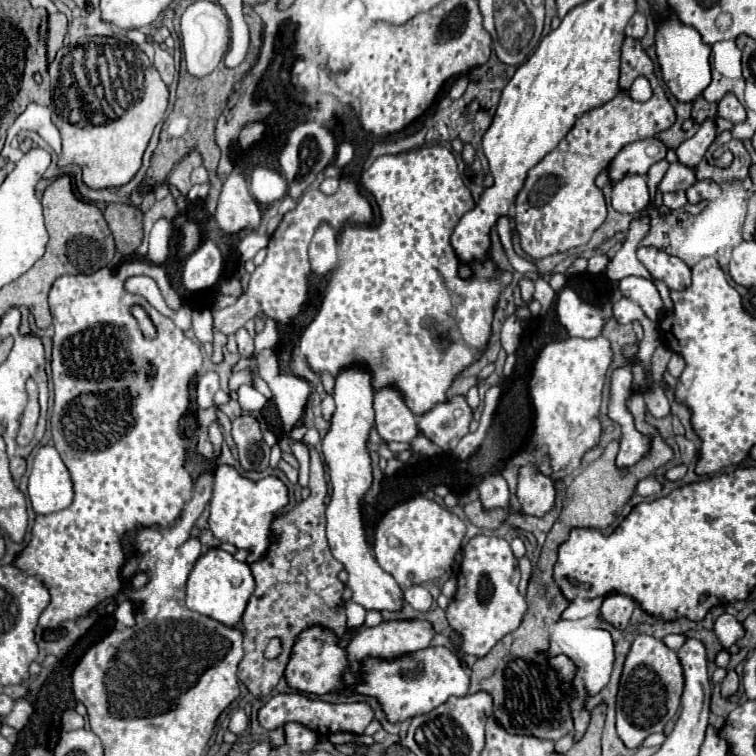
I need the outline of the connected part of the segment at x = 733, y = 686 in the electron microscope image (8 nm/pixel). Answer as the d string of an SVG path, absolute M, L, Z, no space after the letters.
M728 669L728 675L726 675L726 679L722 681L722 697L728 699L728 697L732 697L736 691L738 691L738 675L736 675L734 669Z

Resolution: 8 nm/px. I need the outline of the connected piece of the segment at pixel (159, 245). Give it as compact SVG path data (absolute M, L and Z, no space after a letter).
M160 219L154 223L152 227L152 233L150 233L150 247L148 247L148 259L150 263L156 263L156 265L162 265L168 257L168 241L170 241L170 235L172 235L172 221L166 221L166 219Z

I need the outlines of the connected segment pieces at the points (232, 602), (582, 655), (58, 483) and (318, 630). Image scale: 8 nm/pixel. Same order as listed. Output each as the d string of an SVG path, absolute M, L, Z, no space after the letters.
M210 547L204 555L198 557L186 581L186 607L206 617L212 617L228 627L234 627L240 623L252 591L254 591L254 577L250 573L248 563L236 561L230 553L226 553L220 547Z
M558 621L550 627L550 639L560 645L560 651L566 651L578 665L584 665L584 685L594 695L602 687L606 687L612 665L614 665L614 643L608 631L592 629L592 627L578 627L576 621Z
M44 445L36 451L28 477L28 497L32 509L40 515L62 511L72 503L70 473L52 445Z
M310 625L300 635L290 651L290 661L286 665L284 679L290 689L298 693L310 693L310 695L326 695L332 691L344 691L344 671L348 671L350 661L346 661L346 647L340 645L340 637L326 629L324 625Z

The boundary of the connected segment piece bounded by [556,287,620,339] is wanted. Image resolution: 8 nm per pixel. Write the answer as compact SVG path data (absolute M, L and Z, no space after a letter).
M564 287L556 299L556 315L570 337L598 337L604 321L612 315L610 305L618 299L620 295L614 293L614 299L604 307L592 307L588 303L582 303L570 287Z

